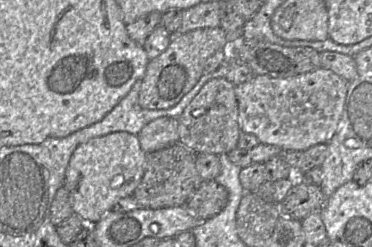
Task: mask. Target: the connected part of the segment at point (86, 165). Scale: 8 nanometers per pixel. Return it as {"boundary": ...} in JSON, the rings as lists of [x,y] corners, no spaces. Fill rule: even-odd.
{"boundary":[[[128,132],[95,137],[79,145],[71,155],[64,180],[71,195],[73,212],[87,225],[94,225],[117,201],[132,197],[144,175],[146,156],[138,135]]]}

